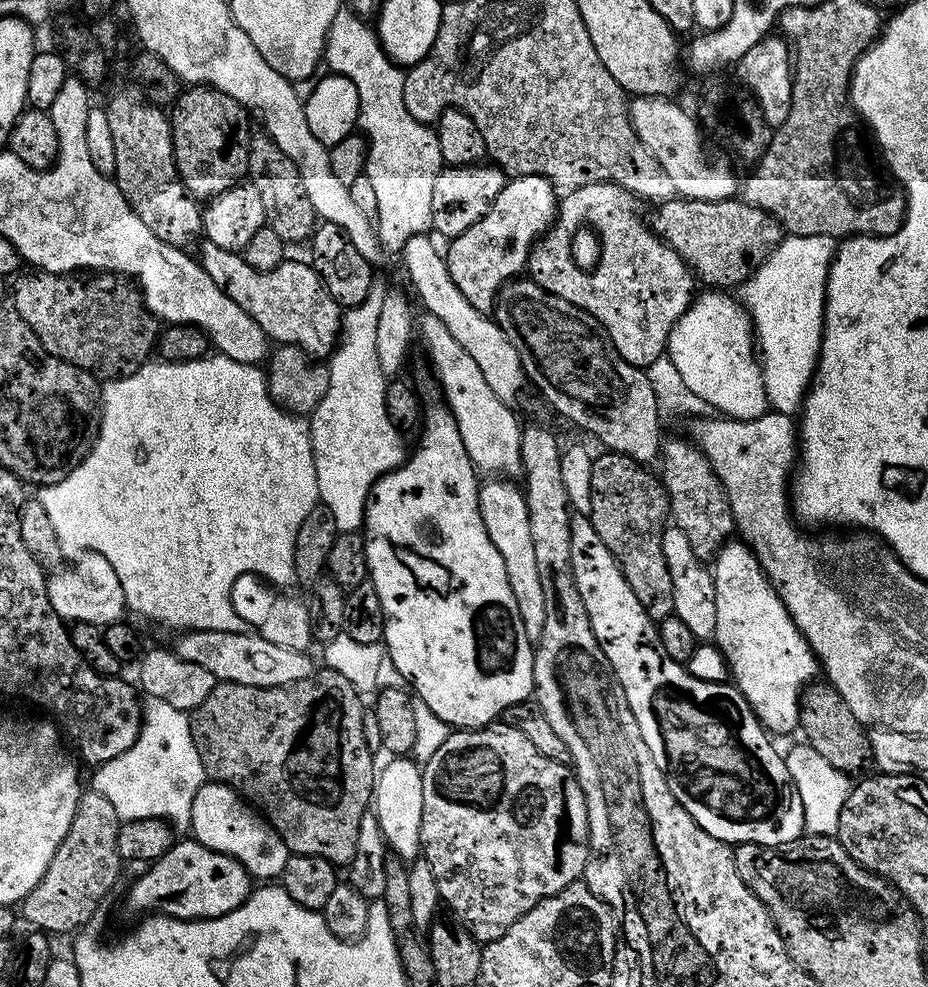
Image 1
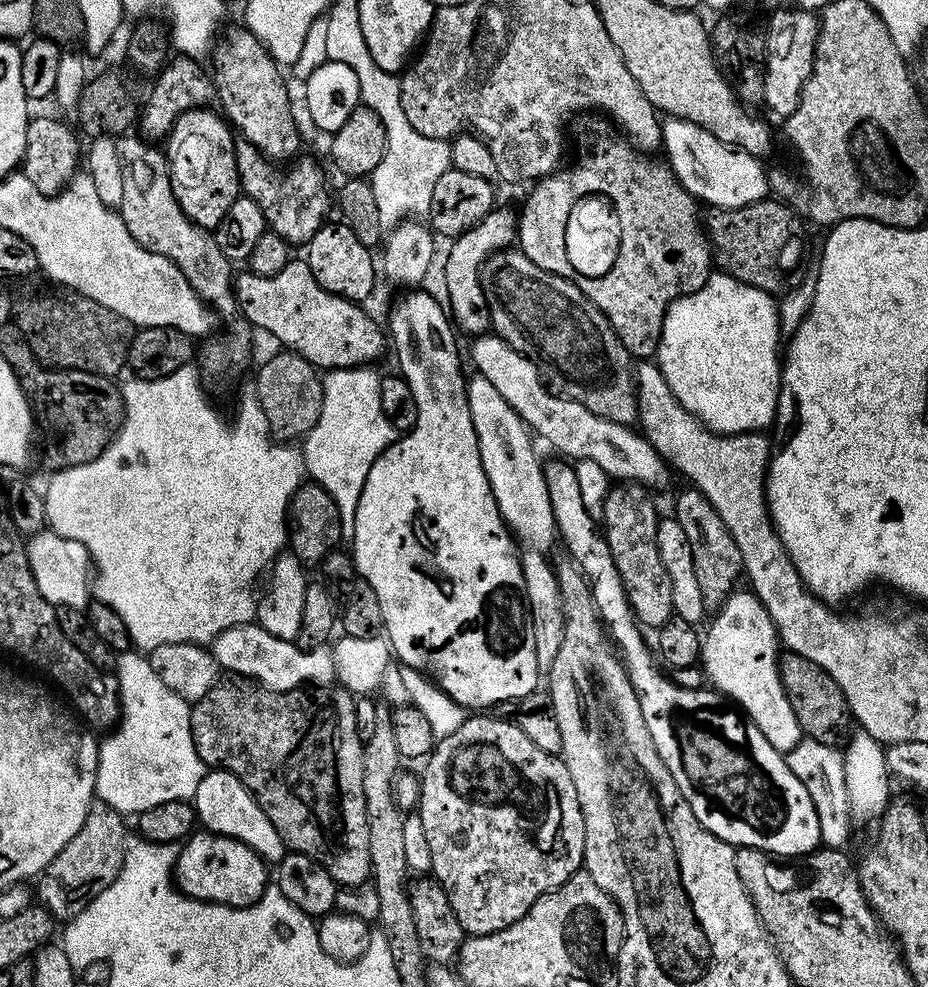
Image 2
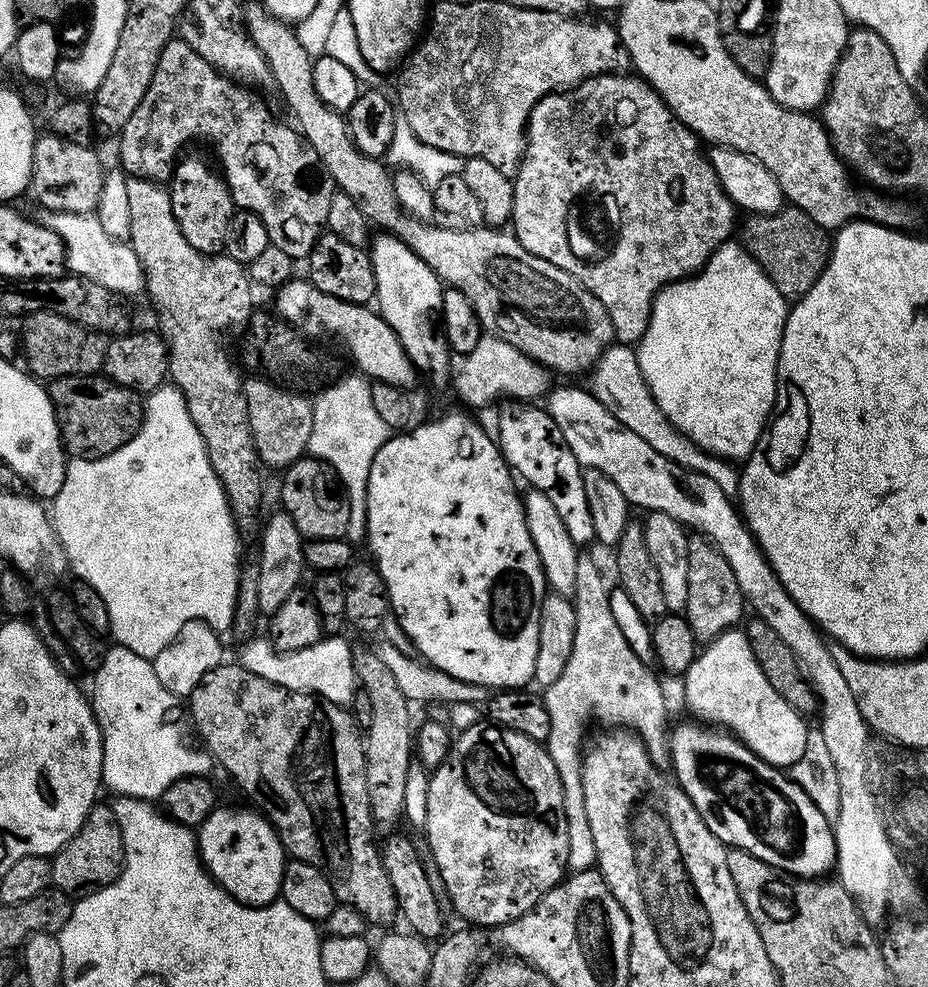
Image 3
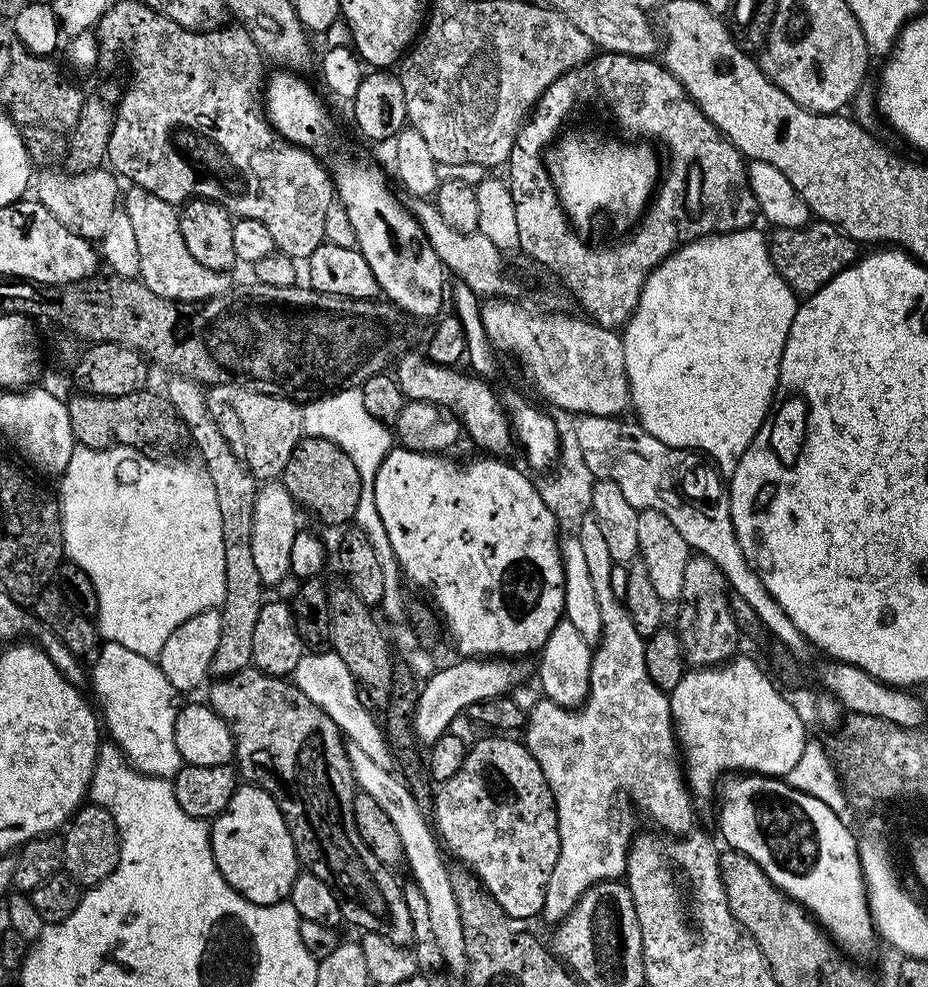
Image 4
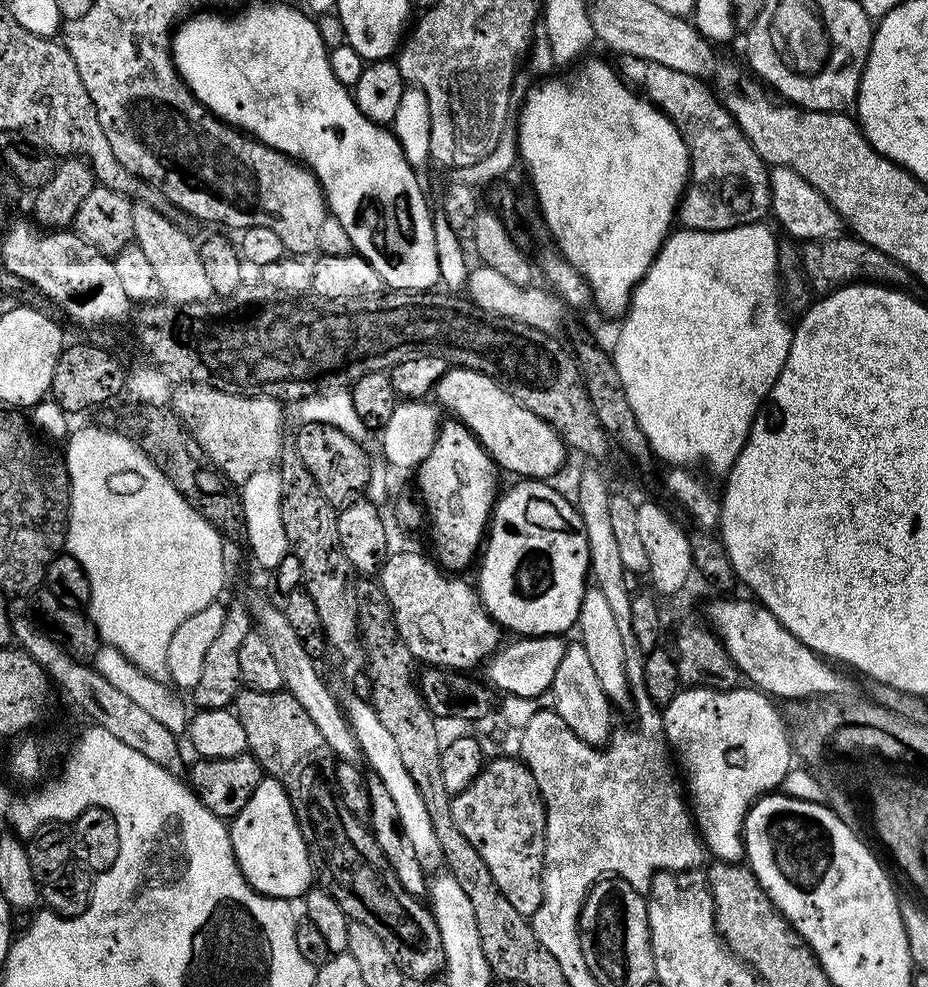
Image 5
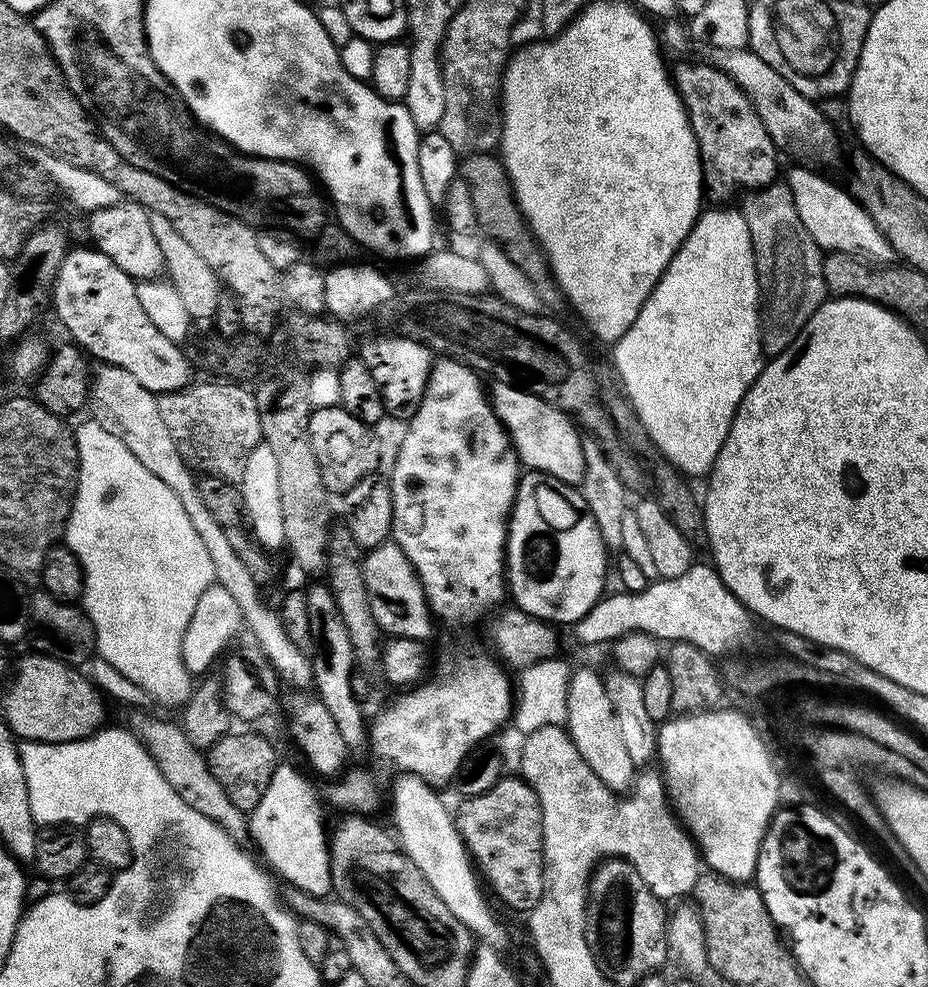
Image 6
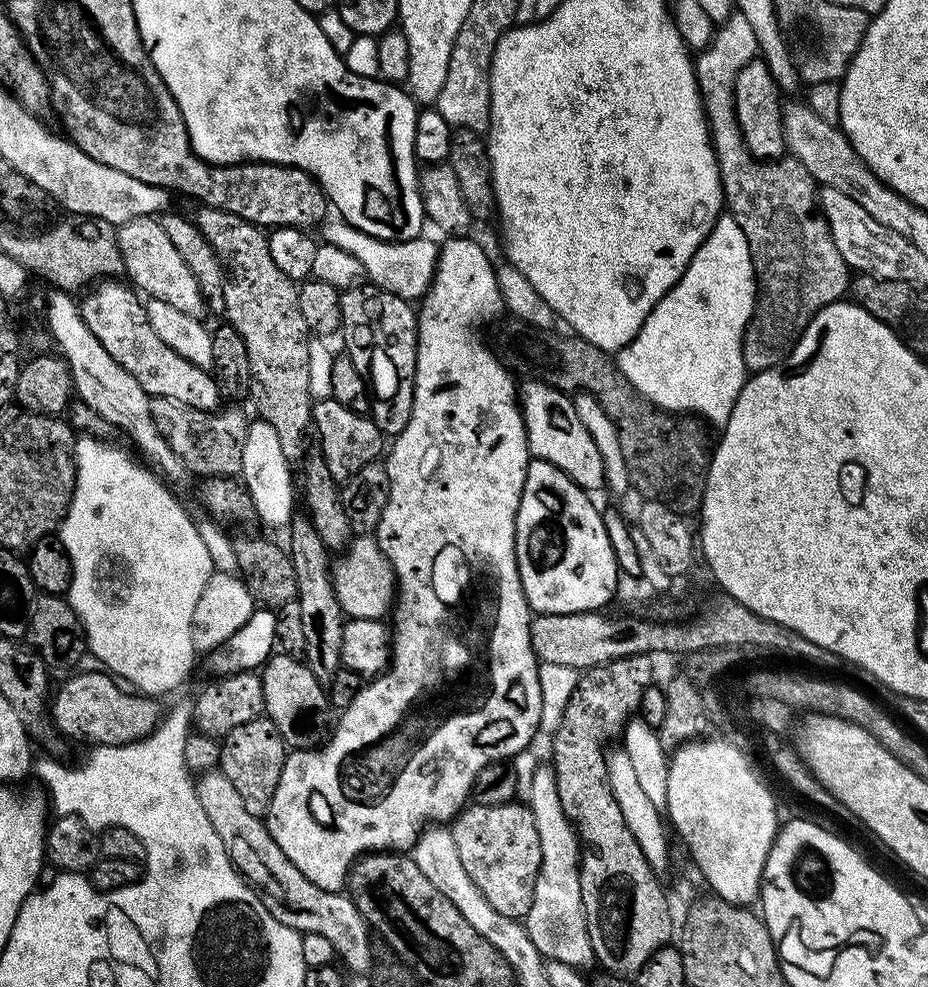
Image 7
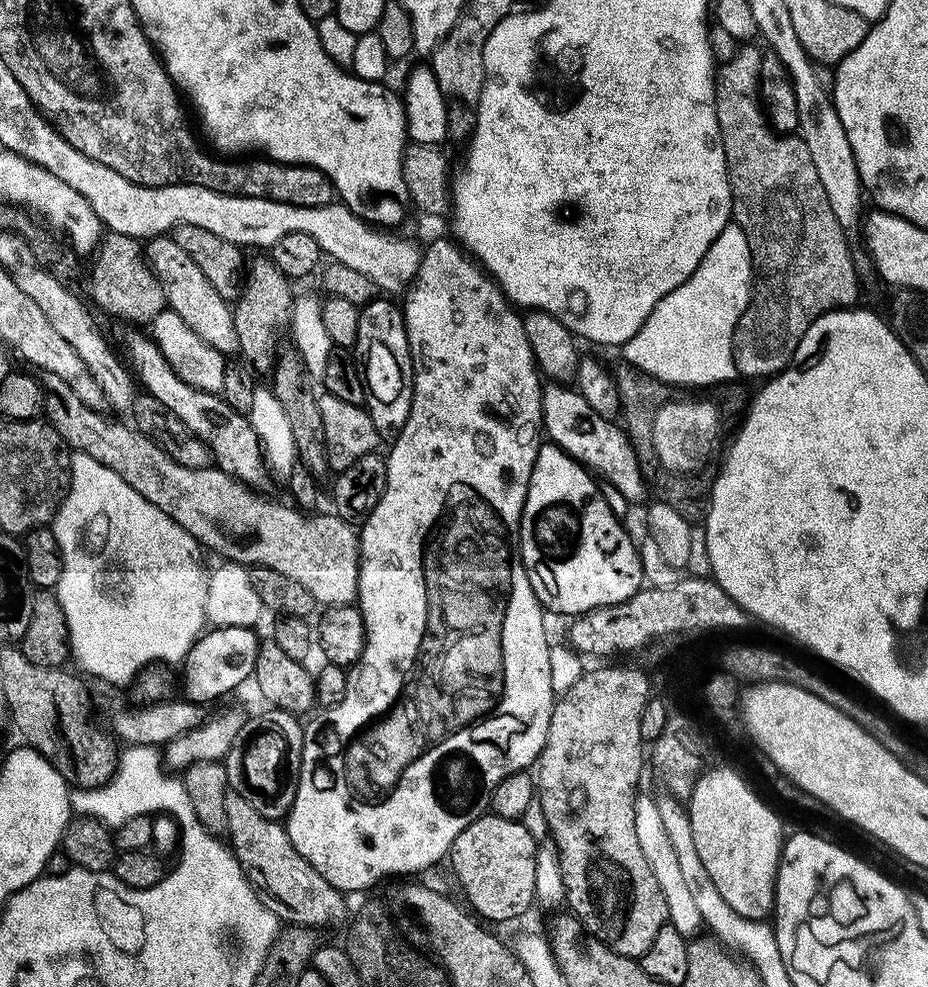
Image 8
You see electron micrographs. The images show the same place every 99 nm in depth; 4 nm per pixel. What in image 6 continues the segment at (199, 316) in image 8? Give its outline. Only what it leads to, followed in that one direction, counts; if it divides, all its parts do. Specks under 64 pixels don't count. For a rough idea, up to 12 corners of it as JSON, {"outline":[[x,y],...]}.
{"outline":[[121,202],[87,217],[91,243],[137,281],[164,259],[149,212]]}

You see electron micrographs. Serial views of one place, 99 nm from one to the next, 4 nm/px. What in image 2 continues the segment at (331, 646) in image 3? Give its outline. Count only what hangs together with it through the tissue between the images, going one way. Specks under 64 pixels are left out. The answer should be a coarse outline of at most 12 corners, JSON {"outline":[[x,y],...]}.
{"outline":[[255,622],[212,640],[225,673],[279,692],[336,680],[327,647]]}

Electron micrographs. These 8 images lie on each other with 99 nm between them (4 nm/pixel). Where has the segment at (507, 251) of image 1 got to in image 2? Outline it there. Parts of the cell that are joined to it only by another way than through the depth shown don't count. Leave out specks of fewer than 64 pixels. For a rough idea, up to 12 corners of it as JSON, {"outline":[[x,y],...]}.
{"outline":[[493,207],[455,237],[444,260],[450,319],[490,332],[484,263],[517,239],[518,216]]}

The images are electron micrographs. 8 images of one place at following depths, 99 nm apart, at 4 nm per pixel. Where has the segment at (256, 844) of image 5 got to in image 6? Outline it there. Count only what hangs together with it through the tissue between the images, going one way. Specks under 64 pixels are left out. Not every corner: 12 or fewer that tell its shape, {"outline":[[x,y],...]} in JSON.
{"outline":[[277,763],[247,821],[263,863],[308,896],[332,892],[320,796]]}

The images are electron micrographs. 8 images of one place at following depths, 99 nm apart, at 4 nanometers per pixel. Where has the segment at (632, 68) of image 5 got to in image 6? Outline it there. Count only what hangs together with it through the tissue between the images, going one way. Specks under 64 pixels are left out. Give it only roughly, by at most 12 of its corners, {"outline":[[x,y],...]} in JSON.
{"outline":[[706,62],[674,83],[709,201],[777,179],[776,144],[750,98]]}

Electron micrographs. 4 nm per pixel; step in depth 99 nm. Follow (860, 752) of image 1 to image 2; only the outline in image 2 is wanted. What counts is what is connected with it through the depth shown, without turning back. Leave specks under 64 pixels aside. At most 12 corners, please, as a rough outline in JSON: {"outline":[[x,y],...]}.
{"outline":[[785,651],[782,690],[801,733],[839,745],[850,725],[842,686]]}

